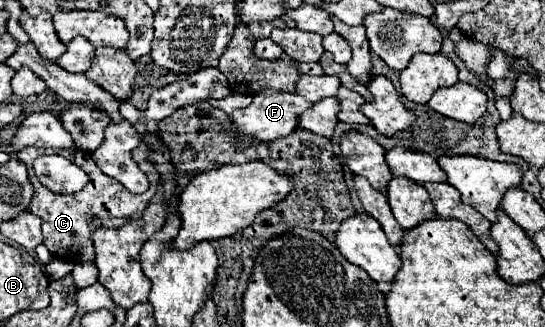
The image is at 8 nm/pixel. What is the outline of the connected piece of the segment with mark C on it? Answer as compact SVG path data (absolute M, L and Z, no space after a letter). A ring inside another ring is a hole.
M141 143L135 149L135 161L139 163L139 167L143 167L143 173L147 175L151 187L149 191L145 191L143 195L133 195L129 189L125 189L119 181L113 181L113 177L107 177L105 173L101 173L101 169L97 169L95 161L91 159L91 153L79 151L77 147L73 149L55 149L55 153L67 157L69 161L77 163L79 167L83 167L83 171L89 175L89 185L83 187L83 191L69 195L69 197L59 197L55 193L51 193L47 187L41 185L41 181L35 177L33 173L33 161L35 157L39 157L41 153L53 153L53 149L37 149L37 147L25 147L17 153L17 159L23 161L29 169L29 179L35 185L35 193L33 193L33 201L29 205L29 213L37 215L43 219L43 245L51 251L53 257L69 261L69 263L81 263L81 261L95 261L95 249L91 243L91 235L95 229L109 229L109 227L119 227L125 225L129 219L141 219L145 207L149 205L149 201L153 199L153 195L157 193L159 185L161 185L161 177L157 175L157 165L153 165L153 161L149 161L149 143Z

